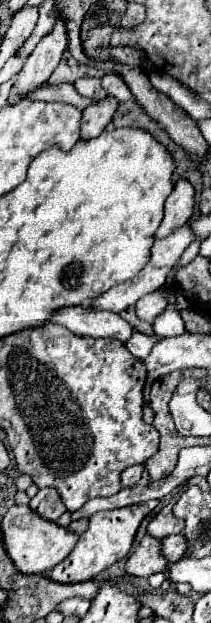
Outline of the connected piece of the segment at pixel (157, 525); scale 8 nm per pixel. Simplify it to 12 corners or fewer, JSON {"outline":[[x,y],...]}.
{"outline":[[172,501],[148,523],[148,535],[164,539],[182,533],[184,521],[172,515]]}

